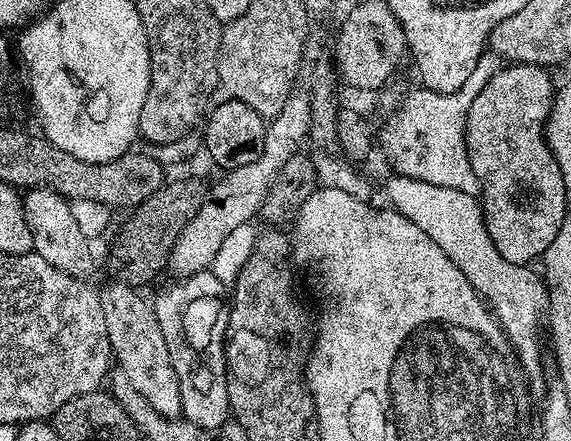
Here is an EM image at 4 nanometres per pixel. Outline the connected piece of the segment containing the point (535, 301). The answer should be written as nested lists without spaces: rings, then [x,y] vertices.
[[[393,174],[391,178],[388,183],[388,199],[392,203],[389,204],[399,215],[414,221],[414,225],[418,225],[418,229],[422,229],[422,233],[426,233],[426,237],[430,237],[430,241],[434,241],[434,245],[438,245],[438,249],[442,249],[442,253],[446,253],[446,257],[450,257],[450,261],[454,261],[454,265],[462,269],[466,281],[470,281],[470,285],[474,285],[474,289],[480,292],[484,302],[495,315],[497,323],[504,330],[508,344],[516,352],[516,359],[524,373],[529,392],[533,396],[543,396],[546,391],[543,363],[546,347],[545,344],[544,347],[540,344],[540,331],[542,335],[542,324],[545,322],[548,309],[548,289],[543,278],[537,272],[535,275],[531,271],[531,266],[514,265],[506,261],[506,257],[502,257],[498,249],[494,249],[494,241],[490,241],[490,233],[484,224],[484,209],[477,196],[470,196],[456,189],[440,188],[427,181],[415,180],[414,177]]]

